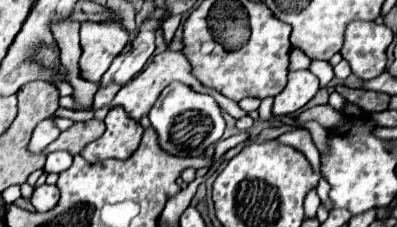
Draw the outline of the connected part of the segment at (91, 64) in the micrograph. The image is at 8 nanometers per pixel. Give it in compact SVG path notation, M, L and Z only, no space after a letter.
M84 22L80 28L82 56L80 74L84 80L100 80L112 60L130 42L128 32L120 24L90 24Z

